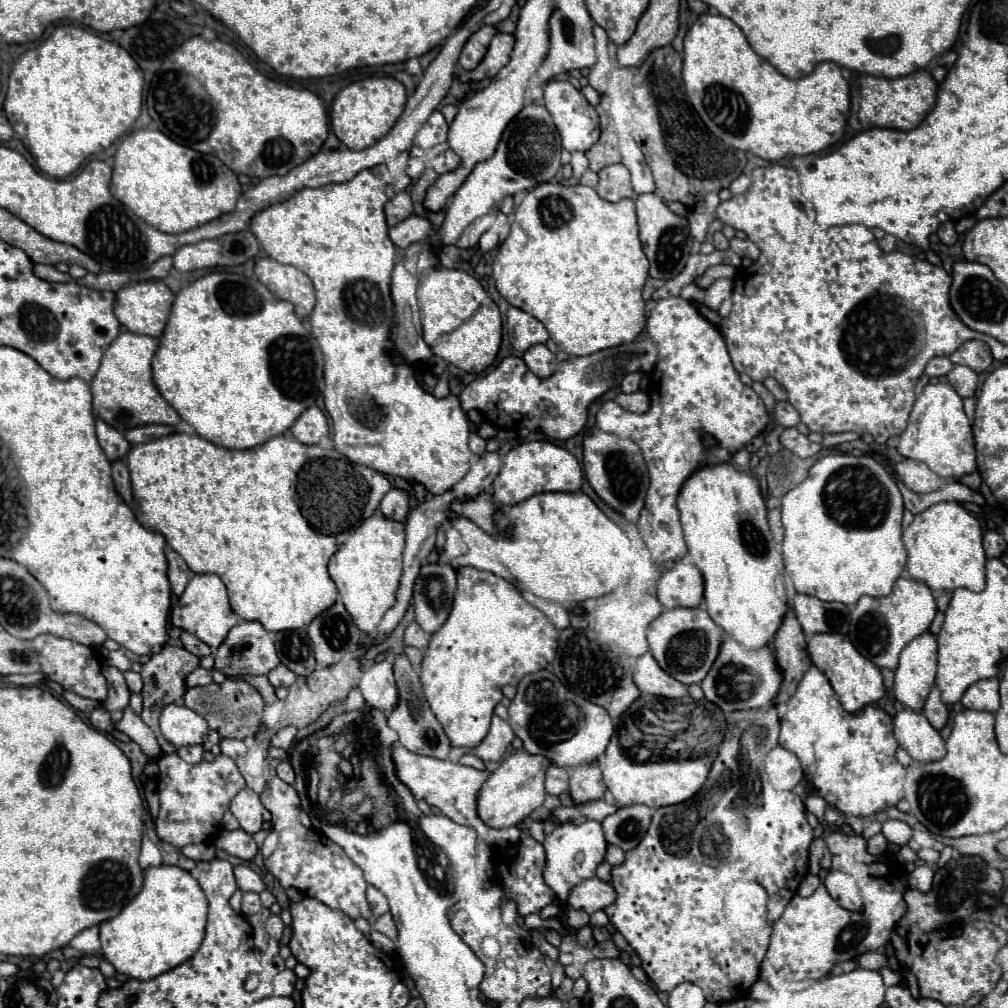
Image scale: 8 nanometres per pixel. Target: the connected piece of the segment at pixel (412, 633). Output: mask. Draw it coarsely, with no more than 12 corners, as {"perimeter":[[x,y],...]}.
{"perimeter":[[417,623],[405,629],[405,645],[425,649],[429,635]]}

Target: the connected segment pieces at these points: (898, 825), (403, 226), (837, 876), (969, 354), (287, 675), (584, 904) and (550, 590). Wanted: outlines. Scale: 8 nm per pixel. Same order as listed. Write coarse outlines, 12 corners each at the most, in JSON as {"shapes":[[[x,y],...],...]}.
{"shapes":[[[885,821],[887,841],[907,845],[911,827],[903,821]],[[409,217],[389,229],[395,247],[407,249],[423,241],[431,223],[423,217]],[[829,871],[825,887],[847,911],[861,913],[863,899],[855,879]],[[983,341],[963,343],[949,359],[975,373],[993,363]],[[285,665],[267,673],[273,687],[289,687],[297,675]],[[593,877],[575,885],[567,905],[595,913],[615,901],[609,883]],[[583,491],[537,493],[465,543],[559,605],[629,581],[631,539]]]}

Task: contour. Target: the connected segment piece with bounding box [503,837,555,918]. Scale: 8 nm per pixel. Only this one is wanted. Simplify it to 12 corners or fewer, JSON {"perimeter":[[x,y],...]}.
{"perimeter":[[531,837],[517,843],[507,897],[519,915],[539,913],[555,901],[543,881],[543,845]]}

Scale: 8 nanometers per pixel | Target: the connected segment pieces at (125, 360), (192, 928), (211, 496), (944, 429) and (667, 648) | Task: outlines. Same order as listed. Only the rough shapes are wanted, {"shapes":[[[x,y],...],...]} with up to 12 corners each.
{"shapes":[[[123,331],[91,381],[119,433],[177,425],[151,379],[155,337]],[[173,865],[101,923],[103,957],[147,981],[201,945],[207,897]],[[131,447],[137,521],[241,619],[309,625],[391,489],[337,451]],[[947,383],[917,397],[897,453],[945,479],[975,473],[963,399]],[[703,607],[667,609],[647,641],[663,671],[703,681],[723,631]]]}

